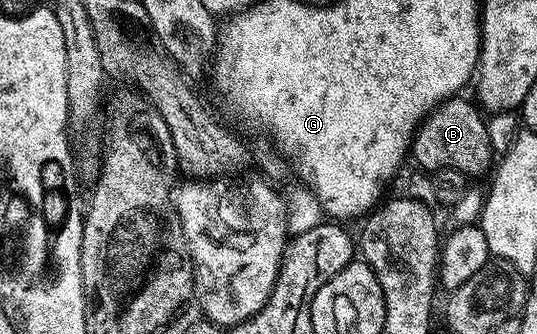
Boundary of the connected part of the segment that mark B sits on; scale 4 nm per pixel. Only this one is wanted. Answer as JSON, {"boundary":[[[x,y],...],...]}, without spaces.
{"boundary":[[[449,99],[439,107],[432,110],[427,117],[420,123],[420,128],[416,134],[412,136],[412,144],[410,146],[410,157],[417,161],[424,169],[444,169],[449,165],[450,170],[457,174],[462,173],[484,173],[493,168],[494,150],[490,140],[490,129],[484,126],[484,121],[478,114],[472,113],[472,109],[466,102],[461,99]]]}

